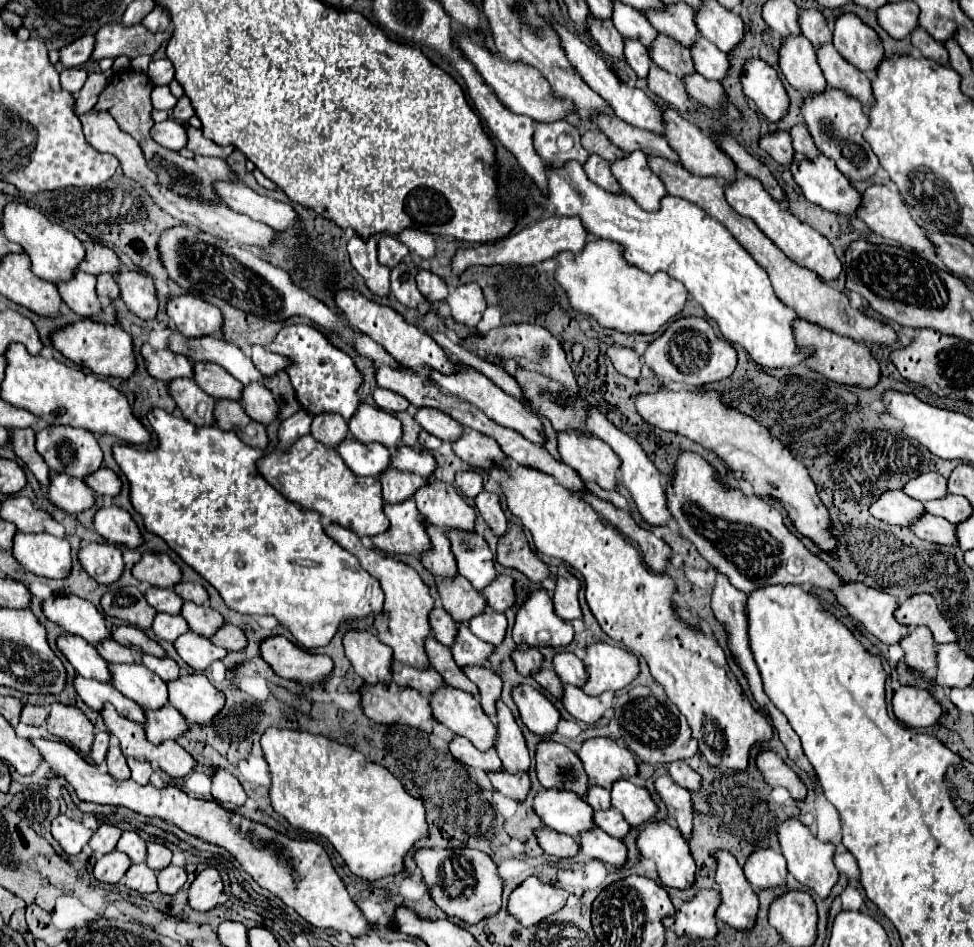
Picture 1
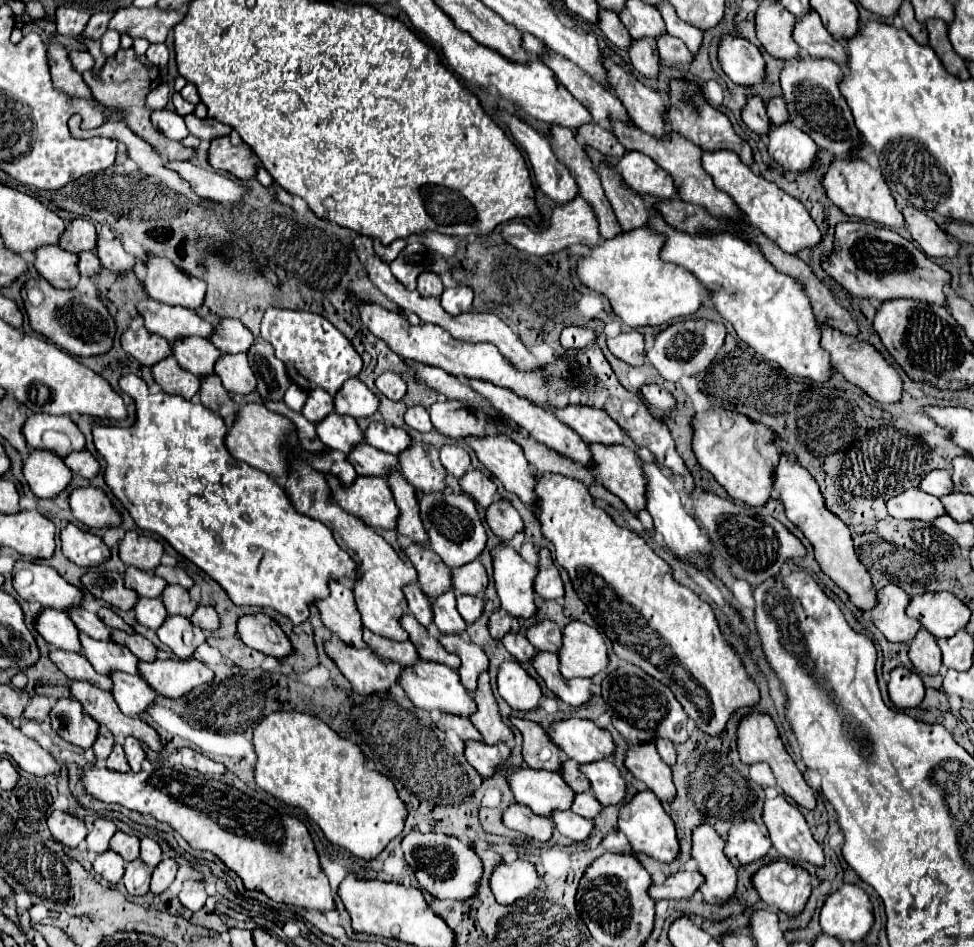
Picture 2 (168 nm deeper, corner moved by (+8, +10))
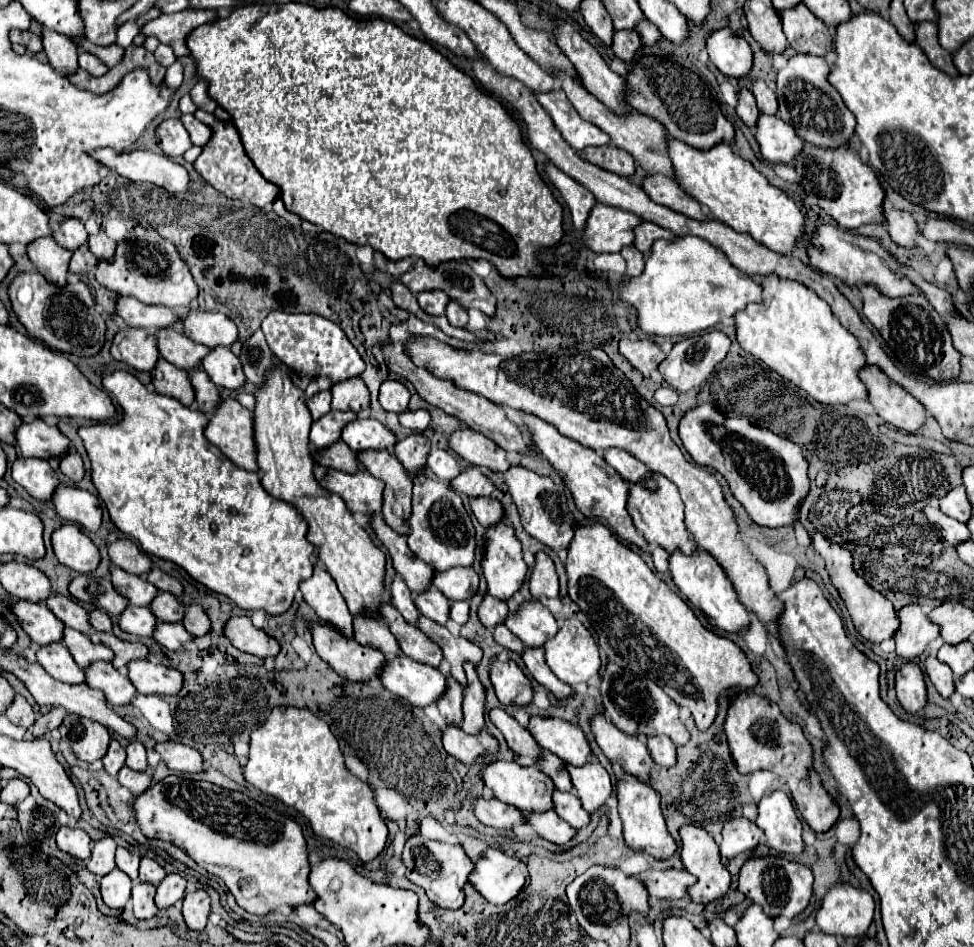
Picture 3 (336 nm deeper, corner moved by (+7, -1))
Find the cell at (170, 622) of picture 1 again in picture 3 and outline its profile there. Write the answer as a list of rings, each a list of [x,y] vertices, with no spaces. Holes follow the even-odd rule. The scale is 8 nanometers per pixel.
[[[129,605],[119,617],[119,625],[123,631],[133,633],[137,637],[153,637],[157,617],[153,617],[153,611],[149,607]]]

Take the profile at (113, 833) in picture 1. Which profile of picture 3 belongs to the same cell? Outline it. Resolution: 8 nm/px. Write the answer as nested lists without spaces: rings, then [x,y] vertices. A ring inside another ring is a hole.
[[[103,837],[99,841],[95,841],[93,845],[93,853],[87,861],[87,869],[95,875],[107,875],[109,871],[115,869],[115,861],[113,861],[113,855],[115,855],[115,841],[111,837]]]

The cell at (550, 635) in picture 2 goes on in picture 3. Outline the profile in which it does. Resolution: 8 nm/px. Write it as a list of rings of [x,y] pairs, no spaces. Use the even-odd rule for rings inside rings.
[[[541,601],[523,603],[517,615],[509,615],[505,625],[525,643],[525,647],[543,647],[547,639],[557,635],[559,627],[555,617]]]

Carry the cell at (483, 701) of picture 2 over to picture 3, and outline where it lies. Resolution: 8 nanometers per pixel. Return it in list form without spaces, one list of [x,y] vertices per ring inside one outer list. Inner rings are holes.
[[[465,663],[465,673],[467,673],[467,689],[465,689],[465,697],[463,697],[463,725],[461,729],[469,735],[479,735],[485,729],[485,687],[477,677],[477,671],[471,663]]]

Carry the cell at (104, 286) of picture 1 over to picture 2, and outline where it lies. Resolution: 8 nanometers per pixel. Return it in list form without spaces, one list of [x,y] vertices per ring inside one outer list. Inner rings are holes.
[[[80,252],[78,254],[78,270],[82,276],[94,276],[102,270],[102,264],[94,252]]]

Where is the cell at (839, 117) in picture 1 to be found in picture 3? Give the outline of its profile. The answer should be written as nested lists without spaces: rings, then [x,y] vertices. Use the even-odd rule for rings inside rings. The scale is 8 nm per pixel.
[[[801,55],[789,59],[787,67],[777,73],[777,95],[779,95],[779,117],[789,123],[797,135],[821,149],[845,147],[855,133],[853,113],[845,107],[837,89],[827,81],[829,65],[823,57]]]

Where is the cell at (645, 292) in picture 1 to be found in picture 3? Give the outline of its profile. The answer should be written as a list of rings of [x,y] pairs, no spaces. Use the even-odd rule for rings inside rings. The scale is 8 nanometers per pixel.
[[[677,237],[677,241],[659,239],[653,243],[645,269],[637,277],[623,279],[619,283],[619,299],[637,311],[637,325],[643,333],[649,335],[691,335],[705,331],[719,323],[721,315],[733,315],[735,311],[743,311],[749,301],[761,301],[761,285],[757,285],[751,277],[737,271],[727,257],[699,237]]]

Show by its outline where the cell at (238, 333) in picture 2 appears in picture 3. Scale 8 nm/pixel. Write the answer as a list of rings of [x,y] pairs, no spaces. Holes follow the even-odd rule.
[[[189,309],[183,317],[183,329],[189,339],[201,343],[209,349],[231,347],[237,341],[237,327],[227,315],[207,313],[199,309]]]

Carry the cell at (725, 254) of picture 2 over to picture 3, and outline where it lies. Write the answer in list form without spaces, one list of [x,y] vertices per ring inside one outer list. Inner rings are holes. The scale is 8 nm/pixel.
[[[775,273],[769,275],[757,275],[755,277],[759,285],[763,287],[763,301],[753,303],[747,309],[735,313],[735,331],[737,331],[737,343],[763,361],[769,369],[777,371],[781,377],[791,381],[793,385],[807,391],[815,401],[835,405],[835,403],[847,403],[851,399],[867,399],[867,389],[857,377],[857,371],[865,367],[865,355],[859,349],[857,339],[835,319],[829,305],[821,301],[809,287],[805,287],[799,281],[781,279]]]

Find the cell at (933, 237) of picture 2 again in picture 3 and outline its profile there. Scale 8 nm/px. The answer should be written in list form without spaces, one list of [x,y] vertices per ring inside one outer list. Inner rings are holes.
[[[889,209],[885,211],[885,219],[887,219],[887,231],[891,235],[891,239],[907,249],[917,247],[917,237],[919,237],[919,225],[917,221],[911,217],[911,213],[905,211],[897,211],[897,209]]]

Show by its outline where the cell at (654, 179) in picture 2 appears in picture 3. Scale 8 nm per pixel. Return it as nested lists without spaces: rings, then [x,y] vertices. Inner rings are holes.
[[[645,175],[643,179],[643,191],[649,195],[651,201],[671,207],[677,213],[683,213],[687,217],[693,219],[705,219],[705,215],[701,213],[701,203],[697,203],[697,199],[693,199],[691,195],[687,195],[681,185],[677,181],[673,181],[671,177],[665,175]]]

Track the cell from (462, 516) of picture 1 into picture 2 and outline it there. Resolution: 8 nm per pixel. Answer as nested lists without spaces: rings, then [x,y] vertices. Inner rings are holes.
[[[412,444],[412,448],[400,452],[400,470],[416,490],[446,490],[446,472],[432,444]]]

